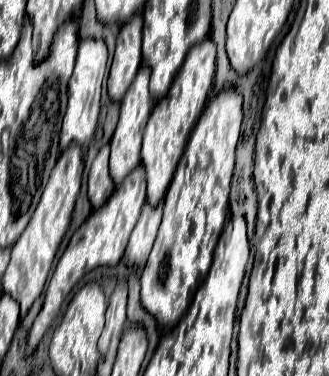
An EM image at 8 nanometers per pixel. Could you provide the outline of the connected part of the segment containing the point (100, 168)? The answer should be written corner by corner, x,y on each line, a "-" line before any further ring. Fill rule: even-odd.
104,145
100,147
92,167
90,167
90,175
88,175
88,199
92,203
94,209
98,209
100,205
104,205
104,201
112,195
114,191
114,183
108,175
108,153
110,147

